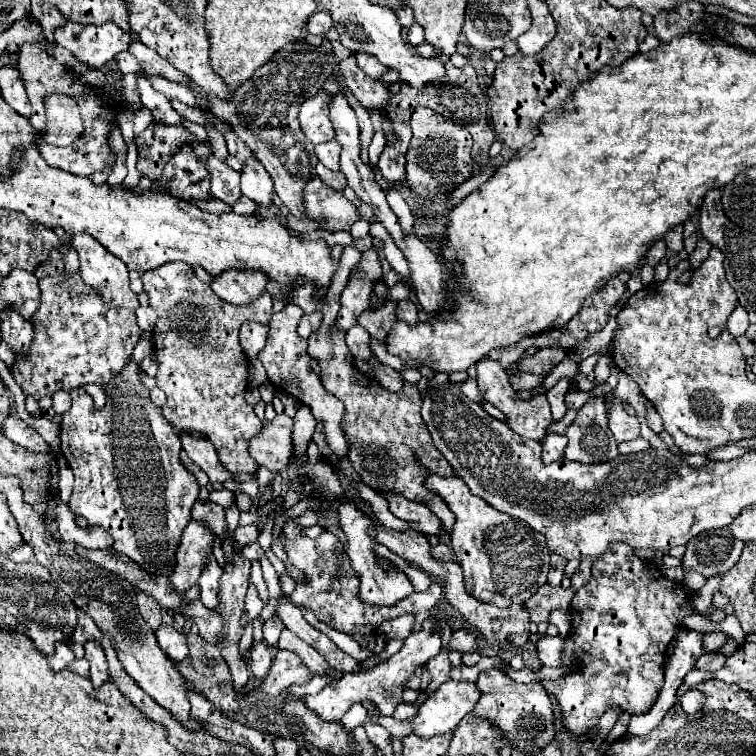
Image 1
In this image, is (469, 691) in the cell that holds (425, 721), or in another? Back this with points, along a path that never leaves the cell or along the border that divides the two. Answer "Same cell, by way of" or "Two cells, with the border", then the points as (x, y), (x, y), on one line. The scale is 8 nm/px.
Same cell, by way of (448, 707)

